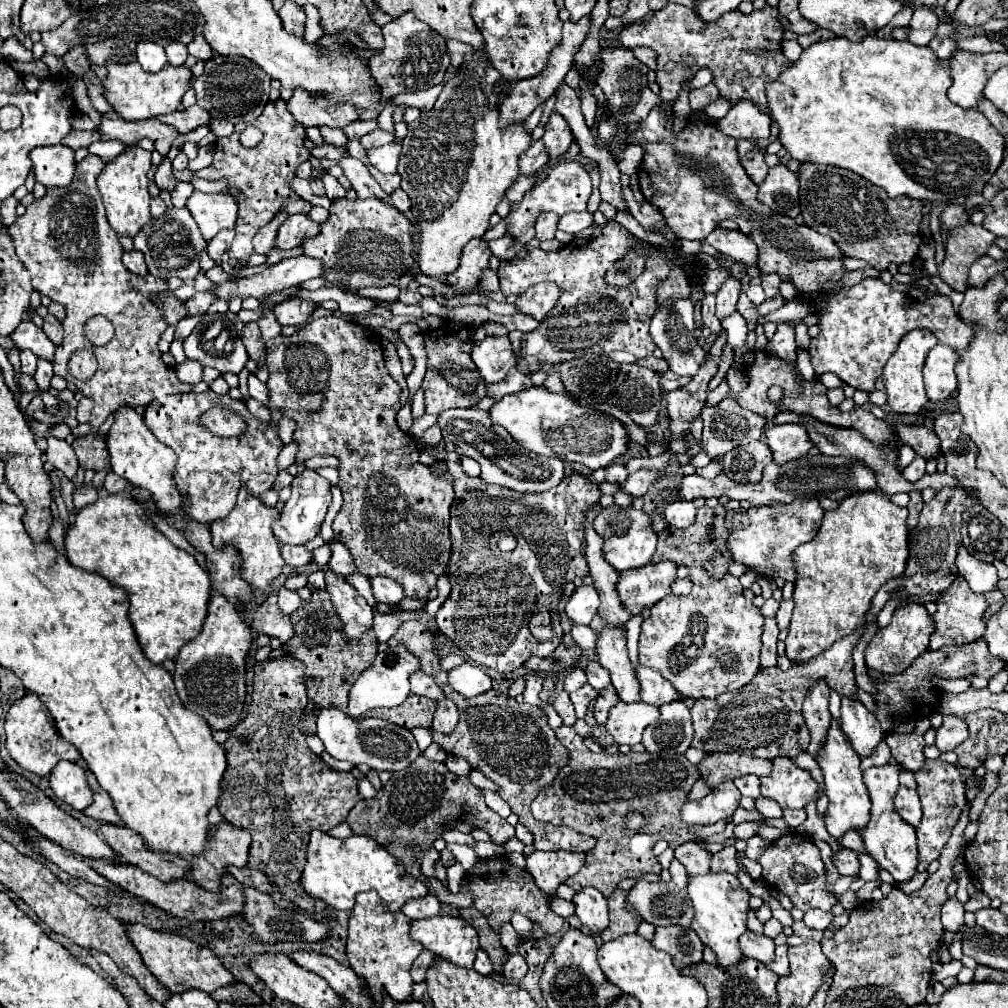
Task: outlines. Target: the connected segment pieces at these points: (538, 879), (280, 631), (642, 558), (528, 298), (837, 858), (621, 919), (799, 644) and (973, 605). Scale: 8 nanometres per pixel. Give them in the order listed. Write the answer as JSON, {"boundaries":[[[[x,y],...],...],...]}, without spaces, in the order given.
{"boundaries":[[[[532,852],[526,856],[526,872],[534,878],[536,886],[550,898],[570,874],[584,866],[584,854],[578,852]]],[[[270,594],[270,598],[256,610],[254,630],[268,634],[272,638],[278,638],[282,644],[294,636],[290,616],[280,612],[280,608],[276,604],[276,594]]],[[[608,506],[598,514],[598,518],[594,518],[594,530],[604,540],[602,554],[606,562],[610,562],[618,572],[640,568],[652,562],[652,554],[656,552],[656,532],[652,530],[652,522],[646,512],[636,510],[632,506]]],[[[542,282],[542,284],[528,288],[524,294],[518,296],[516,310],[520,314],[532,316],[538,322],[542,322],[544,316],[550,312],[550,308],[558,302],[558,296],[560,296],[560,290],[558,290],[556,284]]],[[[844,848],[838,854],[834,854],[834,864],[836,864],[838,872],[844,874],[844,876],[858,876],[858,872],[860,872],[858,854],[852,852],[852,850],[848,850],[848,848]]],[[[646,874],[646,876],[638,876],[638,878],[624,880],[624,882],[618,884],[618,888],[614,890],[614,894],[608,898],[610,926],[600,934],[604,942],[610,942],[610,940],[614,940],[618,936],[624,936],[624,934],[632,934],[644,922],[644,918],[632,906],[626,906],[626,894],[640,880],[648,880],[648,882],[652,880],[652,882],[656,882],[658,876],[656,874]]],[[[860,492],[844,498],[838,510],[830,510],[822,518],[822,526],[818,534],[798,546],[792,554],[796,564],[796,588],[794,588],[794,614],[790,622],[790,632],[786,636],[786,656],[796,664],[808,662],[810,658],[828,650],[836,640],[852,634],[856,628],[866,624],[866,614],[870,610],[874,594],[892,578],[904,578],[906,562],[908,562],[908,526],[906,526],[908,510],[890,502],[888,496],[876,492]]],[[[958,576],[950,584],[950,588],[942,594],[942,598],[936,602],[936,606],[938,606],[938,612],[934,614],[936,632],[934,632],[934,636],[930,636],[928,650],[938,650],[942,646],[952,646],[952,644],[970,644],[970,642],[976,642],[978,638],[982,638],[986,632],[986,622],[982,620],[984,612],[988,610],[988,606],[992,606],[1000,600],[1002,600],[1002,592],[998,588],[990,590],[988,594],[976,594],[970,590],[966,580],[962,576]]]]}

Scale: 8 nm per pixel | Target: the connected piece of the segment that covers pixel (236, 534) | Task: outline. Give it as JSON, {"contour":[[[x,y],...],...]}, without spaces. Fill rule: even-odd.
{"contour":[[[246,486],[238,492],[238,504],[234,510],[226,516],[220,518],[218,522],[212,522],[212,536],[214,536],[214,546],[222,548],[226,544],[232,544],[234,548],[240,550],[242,556],[242,578],[258,590],[264,590],[274,578],[280,576],[284,568],[284,560],[280,556],[280,544],[272,532],[272,522],[278,518],[278,510],[266,506],[260,498],[250,496],[246,492]]]}

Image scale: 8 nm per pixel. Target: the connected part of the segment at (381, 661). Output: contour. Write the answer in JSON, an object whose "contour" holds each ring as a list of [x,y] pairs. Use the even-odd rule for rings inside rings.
{"contour":[[[398,644],[396,648],[388,648],[384,652],[380,652],[374,660],[374,664],[364,670],[364,674],[354,682],[352,690],[350,690],[350,702],[348,702],[348,714],[358,718],[362,716],[366,710],[372,708],[394,708],[400,706],[408,696],[410,696],[410,674],[420,670],[420,660],[406,650],[406,646]]]}

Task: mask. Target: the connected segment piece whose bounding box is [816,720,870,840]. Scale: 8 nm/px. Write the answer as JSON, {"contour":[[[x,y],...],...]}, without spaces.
{"contour":[[[832,720],[832,726],[828,730],[828,740],[822,746],[818,758],[818,766],[822,768],[824,782],[826,782],[826,796],[830,798],[828,810],[826,810],[826,830],[832,838],[842,838],[848,830],[862,830],[870,822],[870,796],[862,782],[862,768],[858,754],[850,748],[844,732],[840,730],[840,724]]]}

